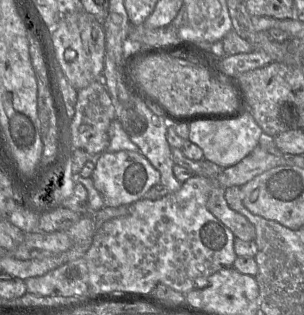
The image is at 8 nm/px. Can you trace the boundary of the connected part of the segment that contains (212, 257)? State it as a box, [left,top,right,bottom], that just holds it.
[84,176,237,296]

